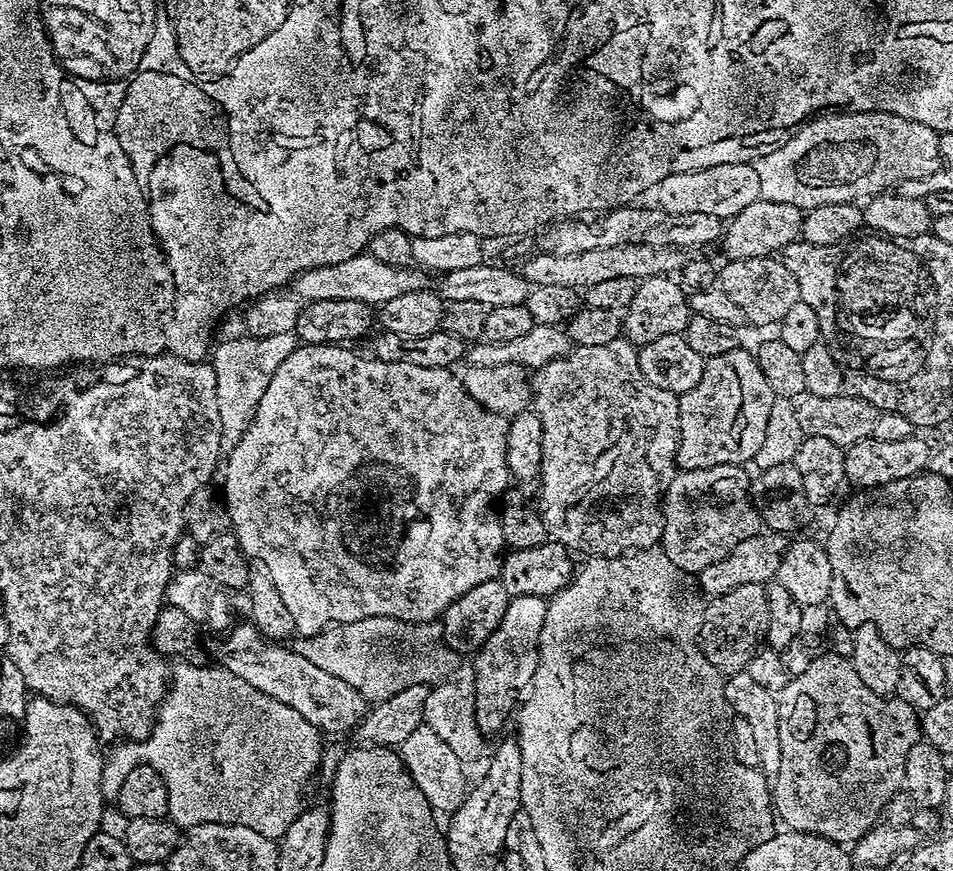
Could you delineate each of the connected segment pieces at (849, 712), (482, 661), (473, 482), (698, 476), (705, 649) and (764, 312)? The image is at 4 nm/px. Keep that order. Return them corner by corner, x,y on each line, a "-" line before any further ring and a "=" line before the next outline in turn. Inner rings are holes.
820,656
812,658
806,670
802,674
791,677
788,685
781,692
775,693
776,697
776,725
778,726
778,746
780,747
780,760
774,769
774,775
770,780
770,795
772,806
777,817
785,820
787,827
793,832
809,832
815,836
821,836
827,840
834,840
841,846
851,845
860,840
881,819
886,802
895,792
901,791
904,782
904,763
906,754
910,752
910,746
914,746
921,739
920,722
918,712
915,712
904,700
889,698
874,694
858,678
851,659
840,656
=
541,596
511,597
499,624
473,655
472,690
470,688
472,724
486,736
501,730
506,720
504,712
509,708
515,692
525,691
531,685
533,674
537,670
540,634
546,608
547,601
=
339,344
296,347
280,363
278,370
272,372
248,429
227,453
222,468
222,503
230,531
236,536
241,553
249,561
257,560
264,567
263,575
273,584
274,590
278,590
285,614
293,620
295,631
301,637
318,634
333,624
358,622
362,618
375,616
419,625
423,625
424,620
435,621
449,604
472,587
497,579
502,559
500,548
505,547
496,495
510,481
510,473
504,462
508,420
471,403
461,381
457,377
455,380
449,369
410,366
410,362
382,362
364,354
355,356
350,349
=
735,464
710,466
698,470
677,471
669,479
662,493
662,523
660,525
659,547
664,556
670,558
675,568
685,574
695,573
705,568
710,562
720,560
728,549
743,540
745,536
755,536
761,531
760,516
754,510
750,499
750,484
739,467
=
760,584
738,586
734,590
726,590
726,594
711,597
705,608
703,605
702,615
698,620
700,653
708,659
710,666
717,673
725,672
728,678
743,673
750,658
756,653
764,630
764,589
=
775,255
762,258
742,258
741,260
728,260
721,263
718,268
718,286
742,310
745,321
750,325
757,324
764,328
767,324
779,325
786,313
800,301
798,282
794,274
786,270
783,259

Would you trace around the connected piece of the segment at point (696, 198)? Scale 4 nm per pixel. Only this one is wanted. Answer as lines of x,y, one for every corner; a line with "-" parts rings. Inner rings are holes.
755,163
723,164
710,166
693,172
679,172
662,178
655,189
655,203
670,214
714,214
719,220
727,221
737,216
746,206
760,199
758,170

